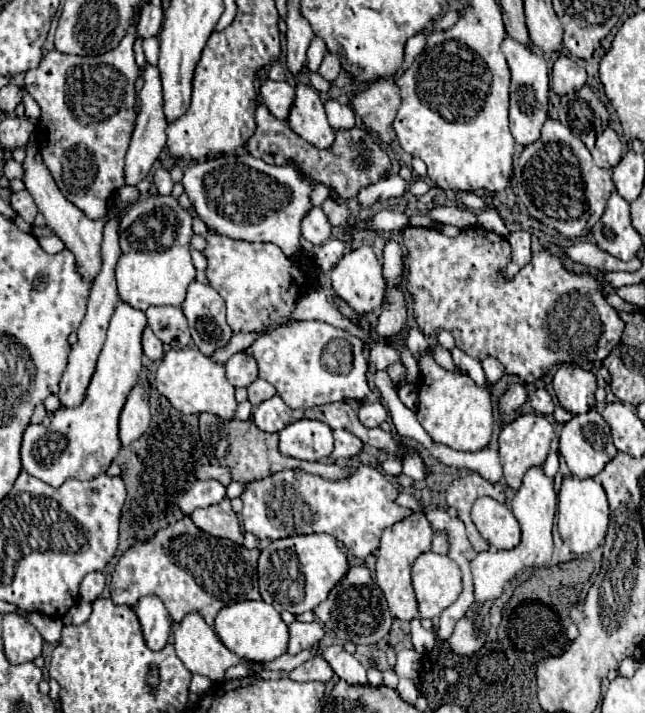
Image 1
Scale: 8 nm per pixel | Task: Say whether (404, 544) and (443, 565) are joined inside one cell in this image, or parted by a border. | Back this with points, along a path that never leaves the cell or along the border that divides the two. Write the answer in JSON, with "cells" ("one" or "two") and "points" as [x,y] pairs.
{"cells":"two","points":[[419,616],[418,602],[411,580],[411,568],[414,561],[422,553],[431,551]]}

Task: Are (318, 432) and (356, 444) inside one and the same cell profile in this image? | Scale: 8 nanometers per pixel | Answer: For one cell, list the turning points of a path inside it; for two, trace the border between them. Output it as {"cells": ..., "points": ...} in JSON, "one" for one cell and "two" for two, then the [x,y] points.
{"cells":"two","points":[[328,461],[328,458],[332,454],[332,451],[335,447],[333,430]]}

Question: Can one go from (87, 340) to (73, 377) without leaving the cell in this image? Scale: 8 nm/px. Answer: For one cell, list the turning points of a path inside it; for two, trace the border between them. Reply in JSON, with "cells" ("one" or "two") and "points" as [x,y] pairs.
{"cells":"one","points":[[80,359]]}

